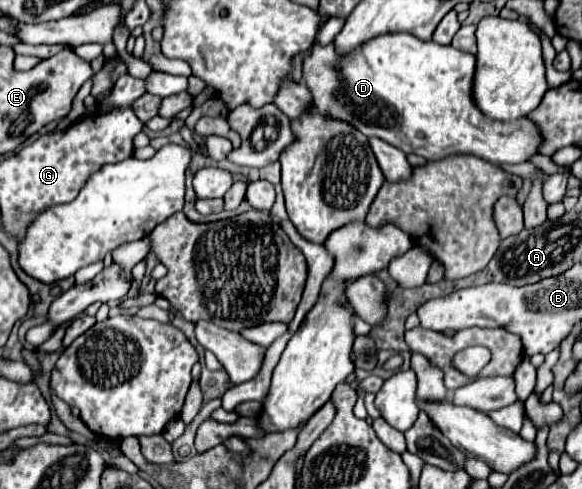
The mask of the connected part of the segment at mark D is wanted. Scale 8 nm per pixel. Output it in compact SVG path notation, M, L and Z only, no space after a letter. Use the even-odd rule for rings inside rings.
M398 32L398 34L384 34L384 36L378 36L366 44L362 44L358 50L354 50L350 56L346 58L340 58L336 52L334 52L334 46L314 46L314 52L304 60L304 80L306 80L306 86L310 88L312 96L314 96L314 104L318 106L318 110L322 110L322 114L334 114L334 118L340 118L340 120L346 120L350 122L352 126L356 126L360 132L364 132L366 136L376 136L396 148L400 148L404 154L418 154L426 160L442 160L442 158L450 158L454 154L472 154L472 156L478 156L486 162L492 162L492 164L522 164L522 162L528 162L532 156L536 156L540 152L540 146L544 144L544 140L540 138L542 132L538 130L538 124L532 122L528 116L522 116L518 120L512 120L512 122L500 122L500 120L490 120L486 118L476 102L474 102L474 94L472 94L472 80L474 80L474 70L476 70L476 56L474 54L468 54L468 52L462 52L462 50L456 50L452 46L438 46L436 42L428 40L418 40L416 36L412 34L406 34L406 32Z

